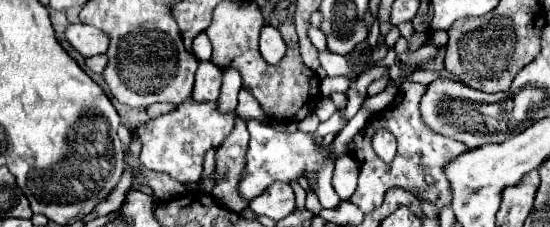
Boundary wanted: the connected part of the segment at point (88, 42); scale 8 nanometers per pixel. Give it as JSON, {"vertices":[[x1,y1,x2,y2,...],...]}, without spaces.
{"vertices":[[70,24,66,28,66,38,86,58,96,54,106,54,110,44,110,38,106,32,86,24]]}

